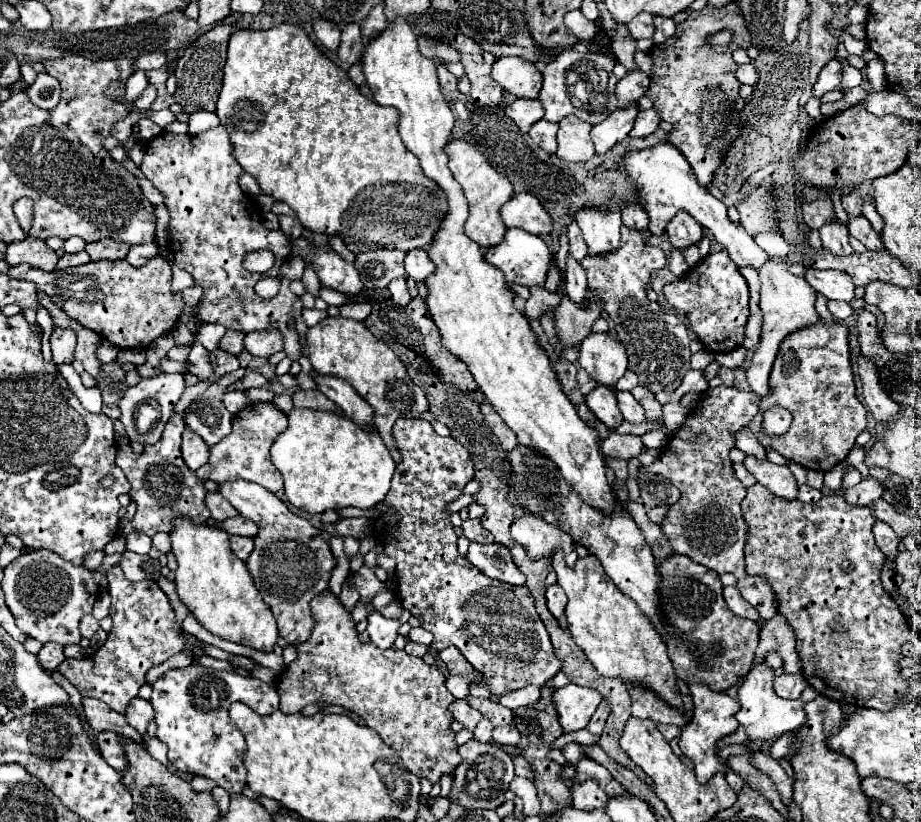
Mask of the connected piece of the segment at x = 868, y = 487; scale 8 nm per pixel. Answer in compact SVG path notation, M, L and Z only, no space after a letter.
M867 478L867 480L861 480L857 486L845 490L845 496L843 498L851 506L869 506L875 500L879 500L881 494L883 494L881 484L875 478Z

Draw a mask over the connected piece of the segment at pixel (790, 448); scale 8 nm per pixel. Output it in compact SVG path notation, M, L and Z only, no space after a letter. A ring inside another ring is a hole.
M817 322L783 342L769 376L769 394L761 398L759 414L745 428L757 437L763 448L773 448L783 458L807 470L827 472L845 460L865 426L867 412L855 396L847 328L839 322L833 326ZM773 406L781 406L793 414L791 428L781 438L761 432L763 412Z

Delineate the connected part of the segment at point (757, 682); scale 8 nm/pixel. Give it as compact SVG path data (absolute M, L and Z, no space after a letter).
M763 662L749 670L749 674L743 678L743 684L739 688L739 704L741 710L737 714L739 724L745 728L745 734L751 742L763 742L763 740L773 740L785 732L791 732L799 728L805 722L804 705L814 700L818 696L814 688L807 685L799 700L781 700L779 696L773 694L773 670L767 668Z

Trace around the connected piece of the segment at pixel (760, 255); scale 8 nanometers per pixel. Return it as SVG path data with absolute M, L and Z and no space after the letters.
M667 144L667 146L657 146L657 148L653 146L647 150L631 152L625 158L625 166L627 166L627 174L635 180L635 184L641 190L641 202L645 206L645 212L649 214L649 232L651 234L663 236L671 218L679 210L683 210L683 212L691 214L703 228L711 230L715 240L721 246L725 246L729 258L735 262L737 268L751 266L751 268L759 270L769 260L769 256L745 232L745 228L727 218L725 204L721 200L717 200L715 196L711 196L707 192L707 188L703 190L699 186L693 170L689 168L689 162L683 158L683 154L679 150L675 150L675 146Z

